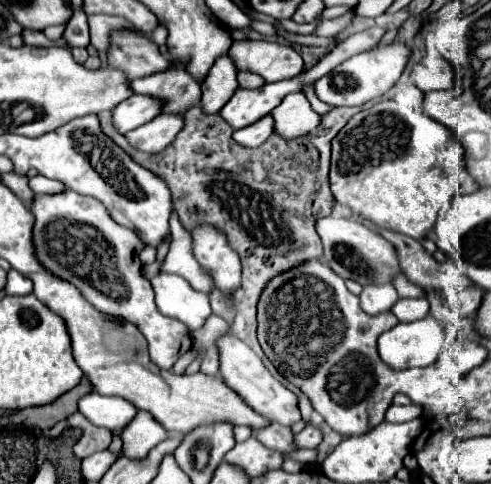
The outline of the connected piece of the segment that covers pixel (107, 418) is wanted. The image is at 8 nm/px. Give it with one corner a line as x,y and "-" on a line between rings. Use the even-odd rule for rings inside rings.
97,391
85,395
79,401
79,411
97,427
105,427
113,435
111,447
119,451
123,447
121,433
131,423
131,419
137,415
137,407
129,403
123,397
115,395
99,395

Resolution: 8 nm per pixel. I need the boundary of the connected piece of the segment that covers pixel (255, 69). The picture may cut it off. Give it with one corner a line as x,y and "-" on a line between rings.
237,41
237,45
231,45
229,55
239,71
257,73
267,83
293,79
303,71
301,55
287,43

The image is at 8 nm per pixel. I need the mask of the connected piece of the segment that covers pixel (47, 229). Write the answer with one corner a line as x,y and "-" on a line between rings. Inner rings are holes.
75,191
55,195
37,195
31,203
35,217
33,247
39,263
55,277
75,285
81,295
101,313
133,323
147,339
149,359
159,369
171,369
183,353
191,349
191,337
185,323
165,317
157,305
149,279
143,275
141,261
135,263
135,253
145,245
139,235
115,223
101,201

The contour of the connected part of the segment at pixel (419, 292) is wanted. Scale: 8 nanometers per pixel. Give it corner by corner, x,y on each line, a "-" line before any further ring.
397,275
393,281
399,297
425,297
427,291
423,291
423,287
419,289
415,283
411,283
405,275

